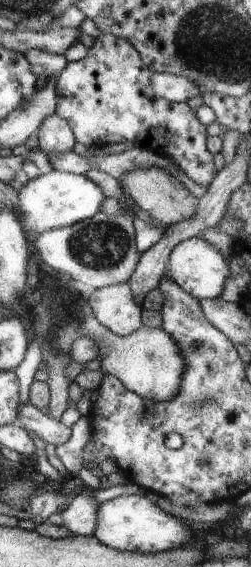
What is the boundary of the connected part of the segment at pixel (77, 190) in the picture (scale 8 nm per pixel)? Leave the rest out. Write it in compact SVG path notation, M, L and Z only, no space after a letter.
M53 169L49 173L28 180L21 189L16 191L19 194L19 206L21 206L19 214L16 216L27 242L33 242L37 238L37 234L41 234L45 230L71 226L95 216L95 213L102 212L103 202L106 198L103 190L86 175Z

